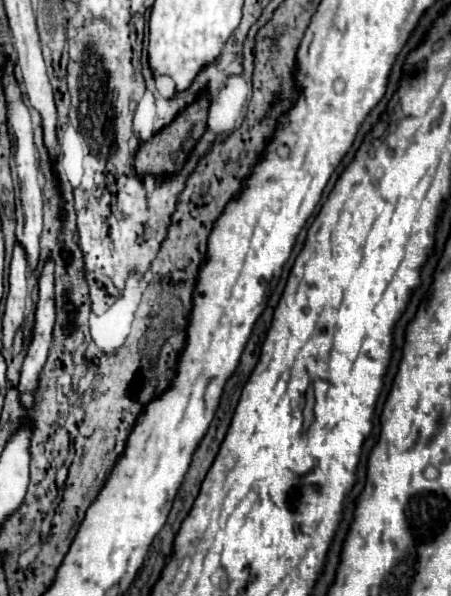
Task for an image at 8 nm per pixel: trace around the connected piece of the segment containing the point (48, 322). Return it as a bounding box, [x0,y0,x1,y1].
[20,259,54,407]

